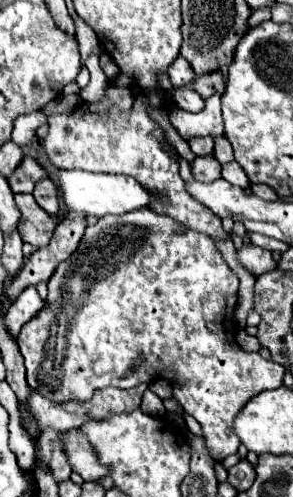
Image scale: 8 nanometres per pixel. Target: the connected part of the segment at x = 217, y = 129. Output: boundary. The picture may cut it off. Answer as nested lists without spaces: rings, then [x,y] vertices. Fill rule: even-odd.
[[[213,95],[205,101],[205,109],[199,113],[185,113],[181,109],[171,109],[169,117],[175,129],[183,139],[195,135],[223,135],[223,119],[221,119],[221,95]]]

